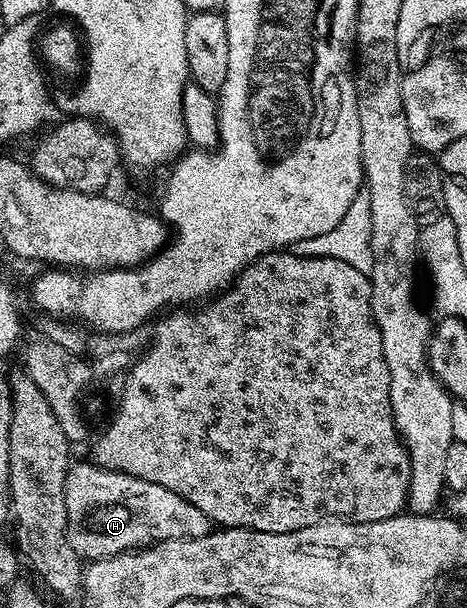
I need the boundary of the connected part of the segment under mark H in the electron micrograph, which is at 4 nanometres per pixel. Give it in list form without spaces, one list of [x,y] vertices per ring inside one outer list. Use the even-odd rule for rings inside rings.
[[[93,462],[71,463],[64,486],[64,510],[67,514],[68,542],[72,542],[72,550],[76,550],[76,554],[86,562],[102,560],[105,556],[118,556],[122,552],[133,552],[136,548],[148,548],[151,544],[165,540],[204,538],[212,530],[204,512],[196,510],[192,502],[180,498],[180,494],[172,494],[172,490],[164,490],[164,486],[156,486],[156,482],[144,482],[144,478],[99,468]]]

